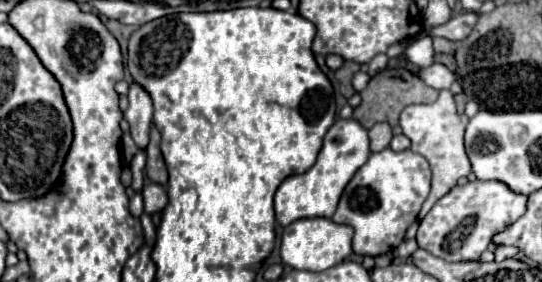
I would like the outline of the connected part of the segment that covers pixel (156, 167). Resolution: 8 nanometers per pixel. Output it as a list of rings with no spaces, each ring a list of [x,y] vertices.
[[[151,127],[151,143],[147,147],[147,165],[145,165],[145,171],[147,171],[147,177],[159,185],[167,185],[167,167],[165,167],[165,161],[163,161],[163,155],[161,155],[161,149],[159,149],[159,141],[161,141],[161,135],[155,127]]]

